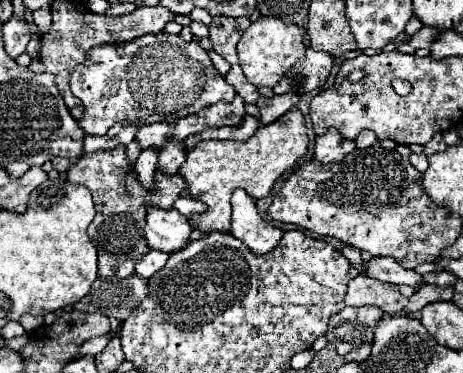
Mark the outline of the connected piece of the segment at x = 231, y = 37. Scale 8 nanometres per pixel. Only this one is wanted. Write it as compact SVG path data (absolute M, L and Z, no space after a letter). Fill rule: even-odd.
M213 17L211 25L209 25L209 39L213 49L231 65L237 65L237 41L241 37L241 33L249 27L249 19L247 17Z

